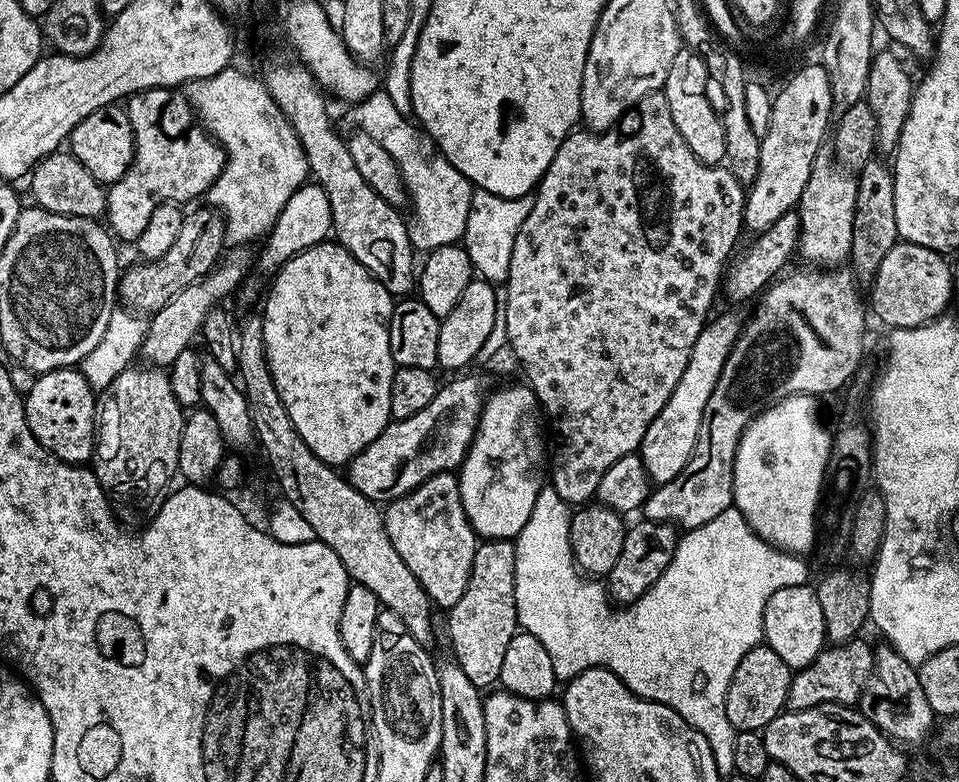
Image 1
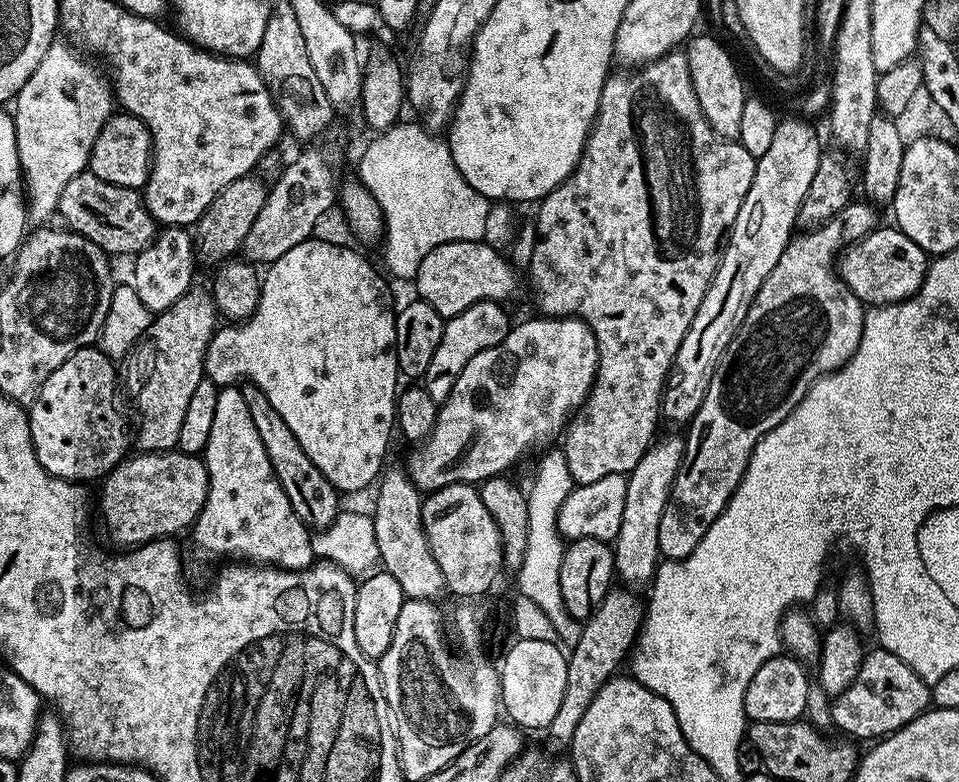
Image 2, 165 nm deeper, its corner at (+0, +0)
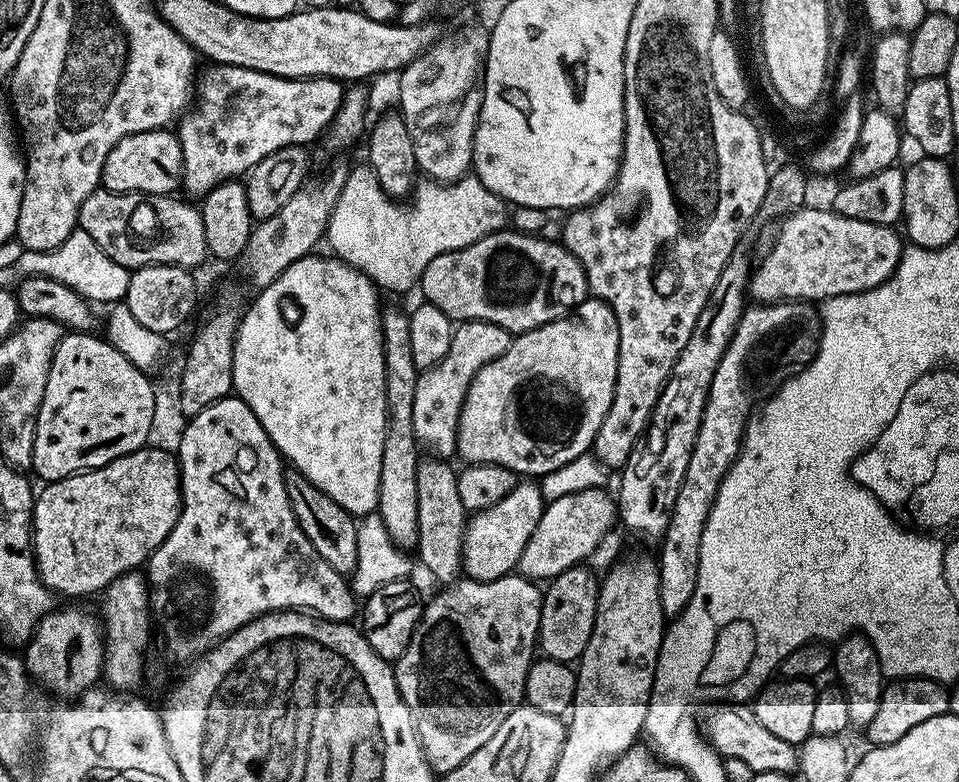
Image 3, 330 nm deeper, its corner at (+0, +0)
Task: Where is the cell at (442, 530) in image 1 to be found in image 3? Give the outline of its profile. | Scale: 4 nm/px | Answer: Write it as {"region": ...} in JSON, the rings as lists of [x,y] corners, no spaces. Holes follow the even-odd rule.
{"region":[[[520,482],[502,502],[489,508],[481,508],[469,519],[464,528],[462,568],[473,580],[497,580],[509,575],[519,565],[522,550],[542,518],[546,501],[536,482]]]}

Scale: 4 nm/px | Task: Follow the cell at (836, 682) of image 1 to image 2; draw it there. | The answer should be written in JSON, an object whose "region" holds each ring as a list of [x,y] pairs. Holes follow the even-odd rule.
{"region":[[[876,646],[865,655],[858,678],[846,686],[841,696],[831,701],[832,723],[840,727],[853,741],[875,742],[905,728],[916,716],[927,712],[932,704],[932,690],[921,676],[914,674],[902,658]]]}

